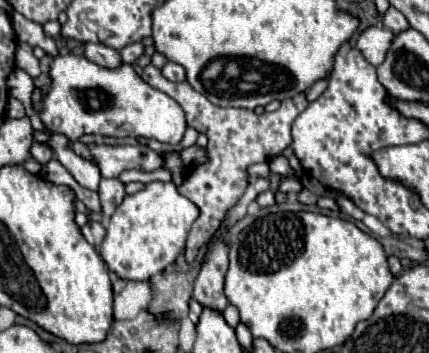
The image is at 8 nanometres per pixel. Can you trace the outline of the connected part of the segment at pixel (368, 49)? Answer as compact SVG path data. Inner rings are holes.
M371 26L365 32L361 32L361 36L357 40L357 48L361 50L361 54L365 56L365 60L369 64L379 66L385 60L391 40L393 40L393 32L383 30L379 26Z

